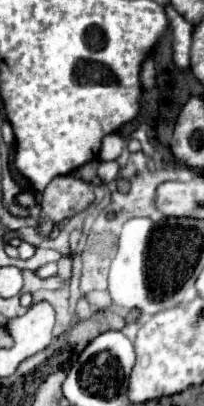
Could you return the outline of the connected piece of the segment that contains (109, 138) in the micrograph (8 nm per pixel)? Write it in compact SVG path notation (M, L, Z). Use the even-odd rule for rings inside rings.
M110 133L102 139L102 149L100 149L100 155L98 159L100 161L112 161L112 159L118 159L118 155L122 153L122 147L124 147L124 139L118 135L118 133Z

